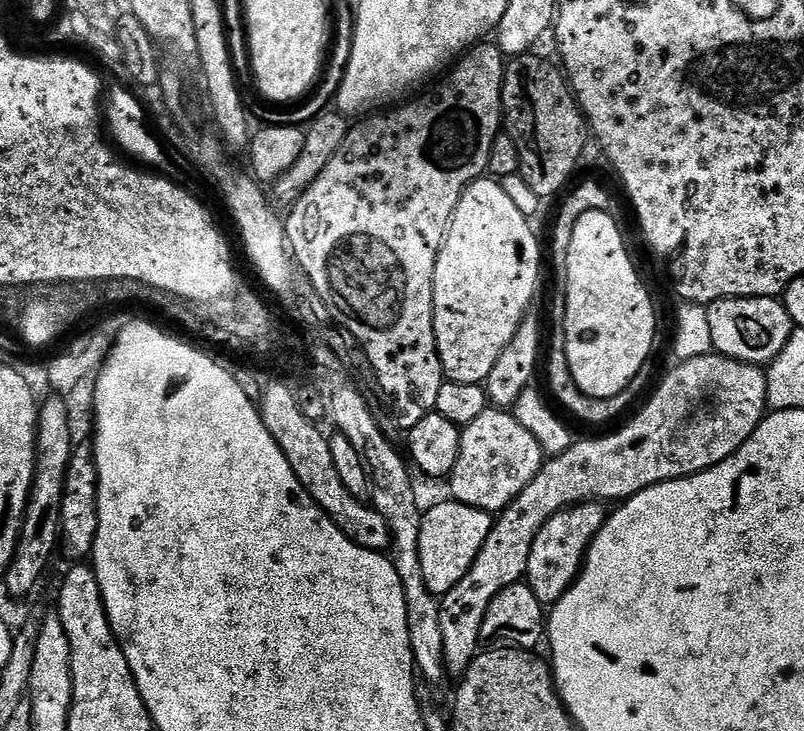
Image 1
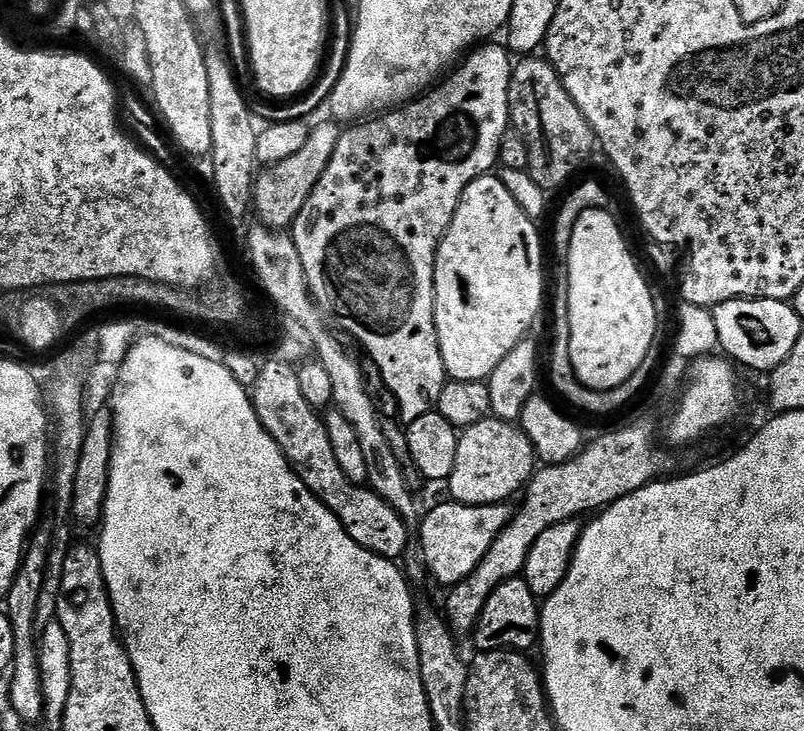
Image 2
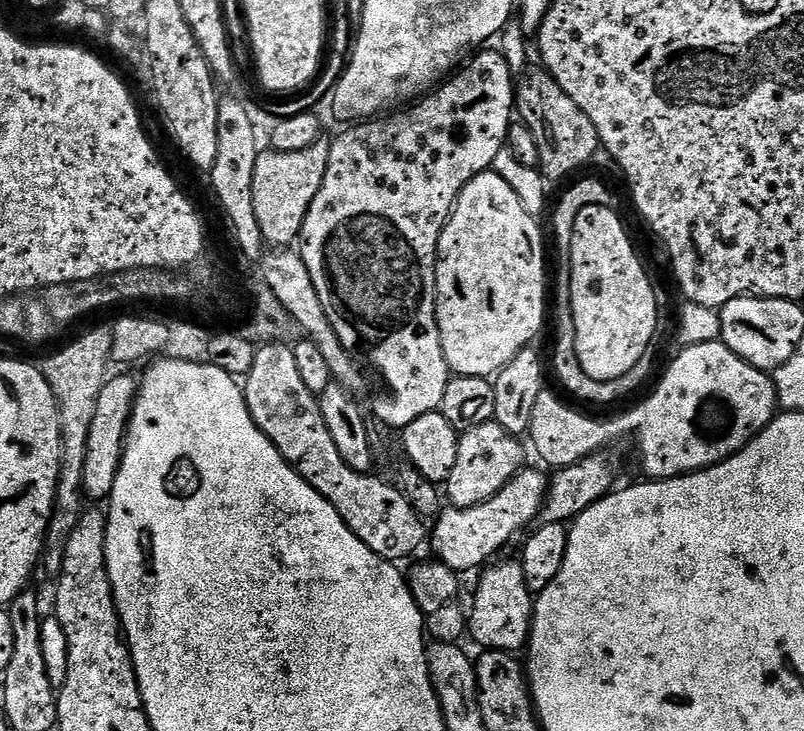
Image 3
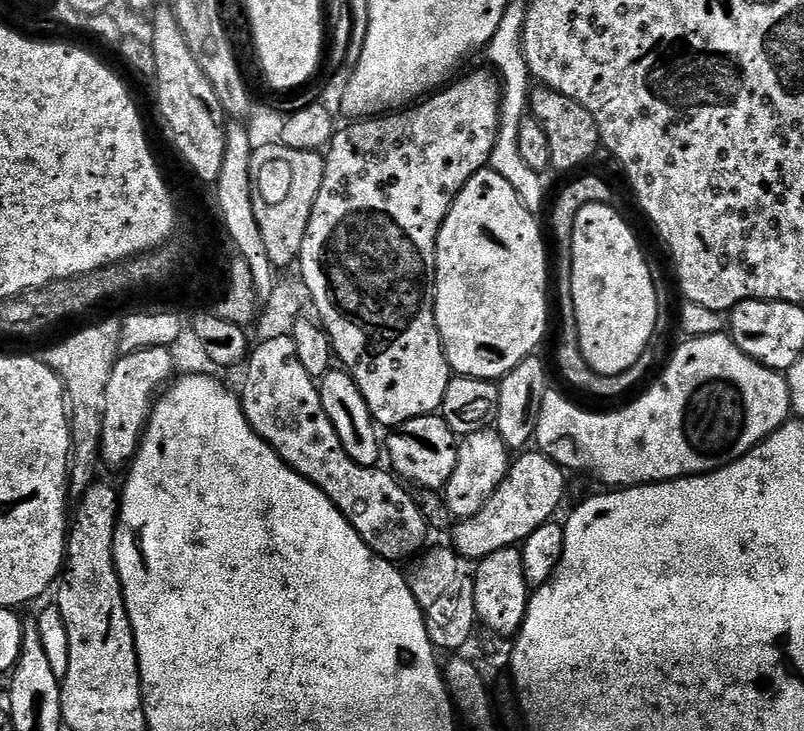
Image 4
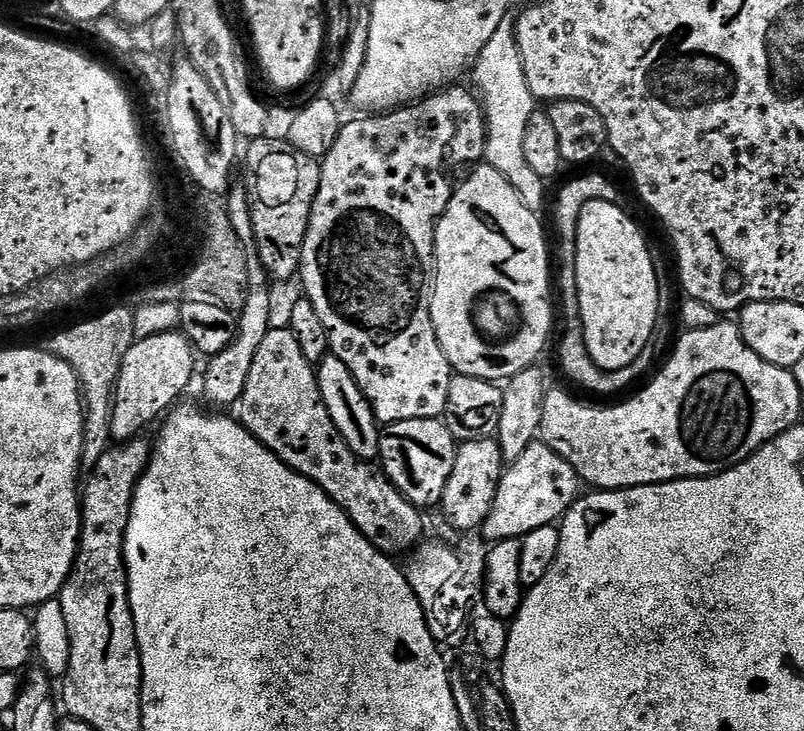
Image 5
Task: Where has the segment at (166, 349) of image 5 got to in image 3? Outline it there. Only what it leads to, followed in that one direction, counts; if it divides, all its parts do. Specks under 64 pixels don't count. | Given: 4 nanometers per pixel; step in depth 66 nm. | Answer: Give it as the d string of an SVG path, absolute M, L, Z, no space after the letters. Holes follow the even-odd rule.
M116 376L105 379L98 394L98 406L94 406L94 422L90 422L90 442L86 442L86 462L82 475L84 495L89 501L107 501L114 490L118 470L124 457L124 442L128 439L128 423L132 407L136 405L138 380L132 376Z

